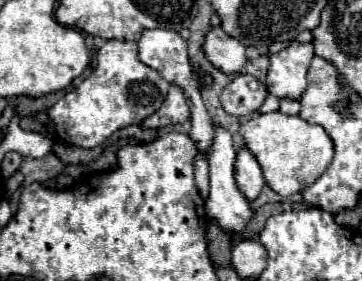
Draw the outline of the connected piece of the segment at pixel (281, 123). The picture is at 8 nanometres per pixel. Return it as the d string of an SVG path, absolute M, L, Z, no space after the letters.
M281 112L259 114L243 122L239 134L243 136L243 142L251 150L251 154L257 158L265 182L279 196L291 196L305 190L327 170L333 160L333 142L327 132L321 126L309 124L299 116L287 116Z

